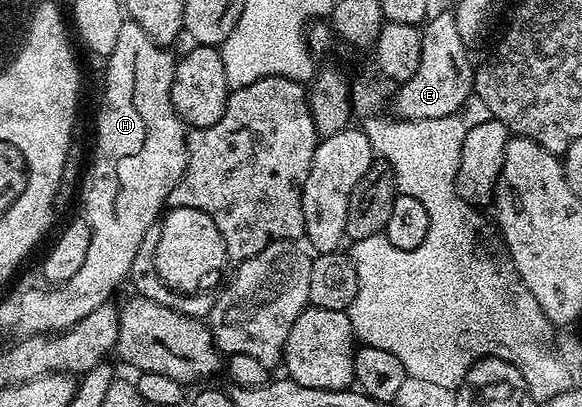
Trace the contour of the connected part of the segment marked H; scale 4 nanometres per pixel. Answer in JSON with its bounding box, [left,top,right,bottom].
[19,20,187,336]

